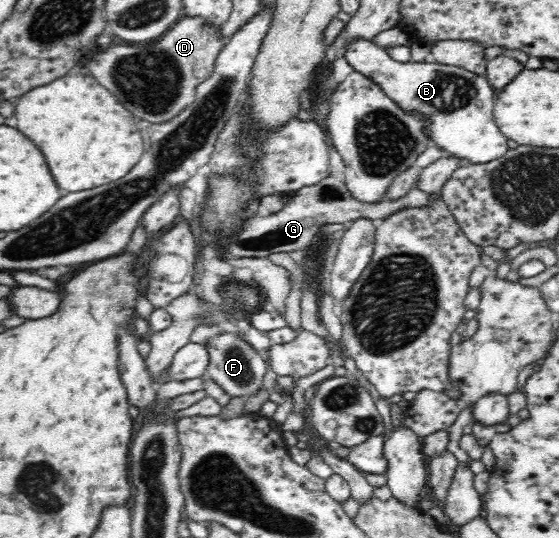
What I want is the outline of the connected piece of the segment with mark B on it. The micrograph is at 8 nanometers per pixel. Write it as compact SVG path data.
M365 39L351 43L344 57L347 58L348 63L353 66L355 71L379 85L385 95L397 103L399 109L421 117L425 121L425 133L427 133L431 144L440 148L445 156L459 157L464 164L479 164L497 161L503 158L509 150L507 147L508 138L501 132L493 118L497 92L489 86L485 76L473 74L458 66L435 62L397 62L389 56L387 49Z

